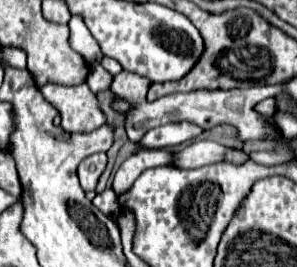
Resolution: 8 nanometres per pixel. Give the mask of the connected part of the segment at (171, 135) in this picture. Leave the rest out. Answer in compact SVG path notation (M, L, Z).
M170 123L164 127L150 129L138 143L138 147L144 149L154 149L154 147L168 147L168 145L178 145L182 141L194 139L202 133L198 125L192 123Z

